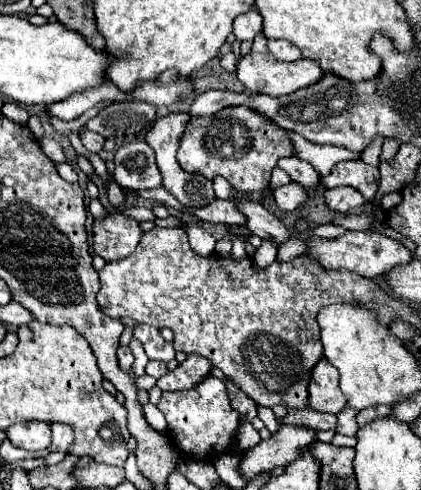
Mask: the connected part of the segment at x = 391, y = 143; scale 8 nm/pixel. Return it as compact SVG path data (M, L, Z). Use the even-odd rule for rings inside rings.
M386 140L384 144L382 144L382 154L380 154L380 160L382 162L390 162L394 156L396 156L396 152L398 152L398 140Z

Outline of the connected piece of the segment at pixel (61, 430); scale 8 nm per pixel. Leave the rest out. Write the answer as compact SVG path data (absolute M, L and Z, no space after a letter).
M52 424L52 442L48 446L50 452L66 452L70 446L70 440L74 440L74 432L66 428L66 424Z

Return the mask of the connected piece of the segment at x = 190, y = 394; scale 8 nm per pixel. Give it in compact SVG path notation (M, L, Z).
M208 376L186 392L162 392L158 408L166 416L172 444L192 458L214 460L216 456L228 452L228 448L234 444L240 416L232 410L226 386L216 376Z

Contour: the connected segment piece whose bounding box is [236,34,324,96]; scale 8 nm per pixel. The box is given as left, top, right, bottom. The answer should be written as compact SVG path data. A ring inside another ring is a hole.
M256 36L254 42L252 42L252 50L240 58L238 62L238 80L250 90L250 92L256 92L256 94L268 94L268 96L288 96L292 92L296 92L298 88L304 88L304 86L310 86L314 84L316 80L322 78L322 70L318 68L318 64L314 64L312 60L306 60L306 58L300 58L294 62L280 62L276 60L274 56L270 56L270 52L267 50L267 38L265 36Z

